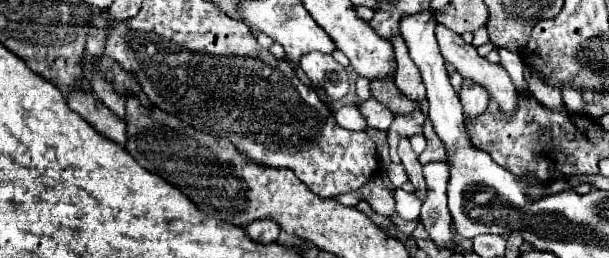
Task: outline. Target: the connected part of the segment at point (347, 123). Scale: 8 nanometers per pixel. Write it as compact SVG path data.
M349 104L349 106L339 108L335 112L335 120L341 128L347 128L347 130L365 130L367 128L367 122L361 116L357 104Z

